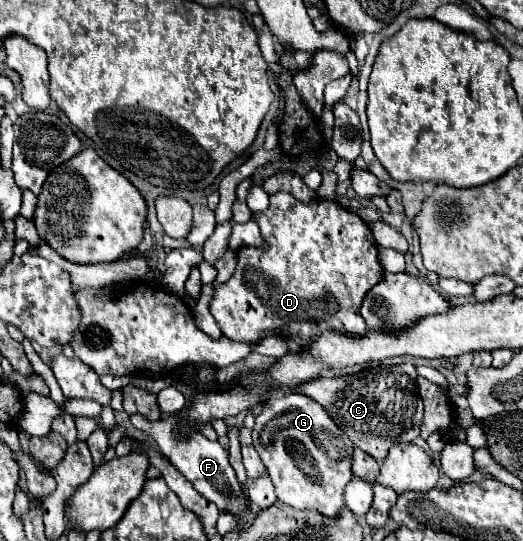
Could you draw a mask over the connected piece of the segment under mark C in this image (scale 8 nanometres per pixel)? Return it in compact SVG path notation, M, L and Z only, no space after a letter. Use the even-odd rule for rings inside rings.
M411 363L403 365L393 365L393 367L369 367L359 373L351 373L345 377L335 377L335 379L315 379L309 381L307 385L299 387L305 395L313 397L315 401L327 405L327 411L331 417L335 417L335 423L347 433L347 437L355 443L355 447L363 449L375 459L385 459L389 449L397 443L411 443L415 437L419 437L419 425L423 421L423 403L419 397L419 387L417 387L417 373Z

